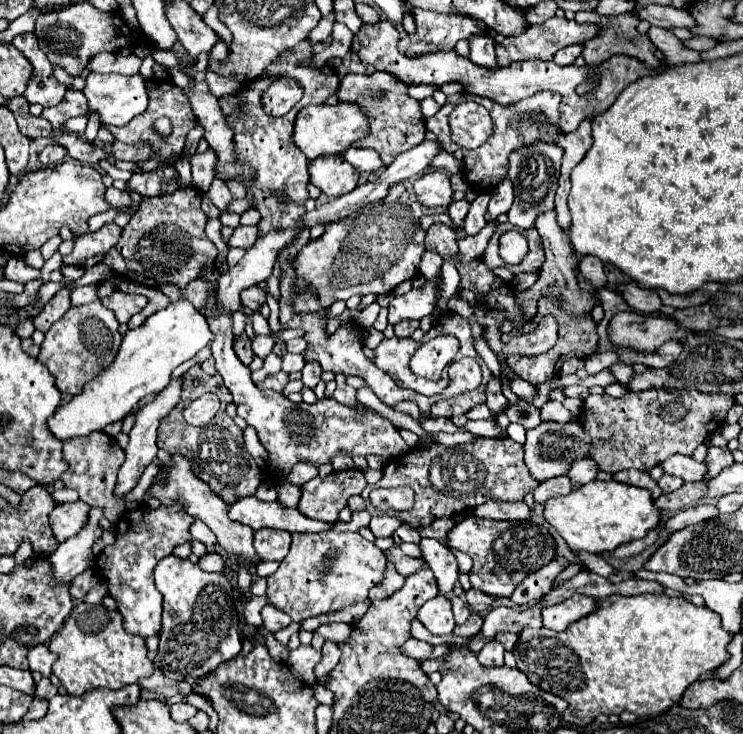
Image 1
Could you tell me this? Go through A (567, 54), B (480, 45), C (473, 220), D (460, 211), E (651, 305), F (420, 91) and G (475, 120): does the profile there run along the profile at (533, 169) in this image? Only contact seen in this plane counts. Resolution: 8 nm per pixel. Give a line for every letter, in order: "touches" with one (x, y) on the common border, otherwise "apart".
A: apart
B: apart
C: apart
D: apart
E: apart
F: apart
G: apart

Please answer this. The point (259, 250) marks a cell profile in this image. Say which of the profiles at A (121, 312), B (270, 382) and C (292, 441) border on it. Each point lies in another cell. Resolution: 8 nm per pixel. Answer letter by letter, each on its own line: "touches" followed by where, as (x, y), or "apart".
A: apart
B: apart
C: touches (219, 301)

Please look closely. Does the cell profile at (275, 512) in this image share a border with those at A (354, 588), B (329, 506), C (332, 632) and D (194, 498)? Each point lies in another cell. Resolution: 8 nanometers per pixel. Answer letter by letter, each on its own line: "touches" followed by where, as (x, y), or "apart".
A: touches (310, 533)
B: touches (312, 518)
C: apart
D: touches (238, 520)

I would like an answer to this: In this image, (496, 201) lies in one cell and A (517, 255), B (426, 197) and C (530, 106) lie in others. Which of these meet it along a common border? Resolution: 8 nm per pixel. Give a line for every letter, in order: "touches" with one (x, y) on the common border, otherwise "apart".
A: apart
B: apart
C: touches (498, 184)

